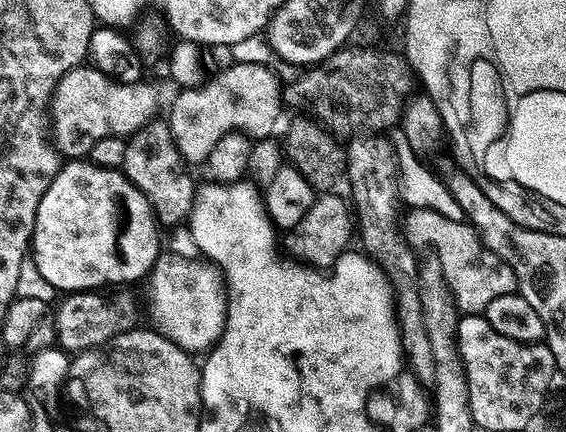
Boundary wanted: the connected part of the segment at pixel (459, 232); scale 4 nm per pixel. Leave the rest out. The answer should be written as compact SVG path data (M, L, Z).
M412 207L406 213L408 215L404 214L401 219L401 231L406 242L412 248L424 243L435 250L433 255L440 265L446 290L460 312L469 315L486 312L489 301L512 294L516 290L513 269L504 259L497 257L497 253L493 253L483 244L479 232L470 222L458 223L458 218L425 208Z

